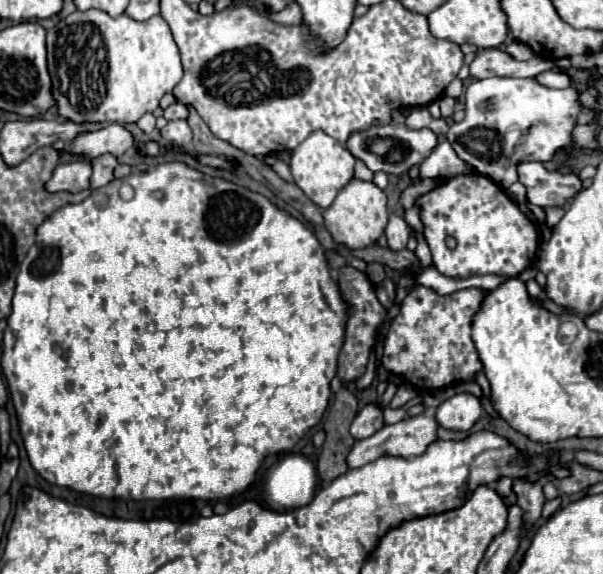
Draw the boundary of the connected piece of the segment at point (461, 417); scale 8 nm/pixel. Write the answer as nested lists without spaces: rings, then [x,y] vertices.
[[[458,393],[446,399],[436,409],[436,419],[444,429],[452,431],[470,431],[472,425],[480,419],[482,405],[470,393]]]

